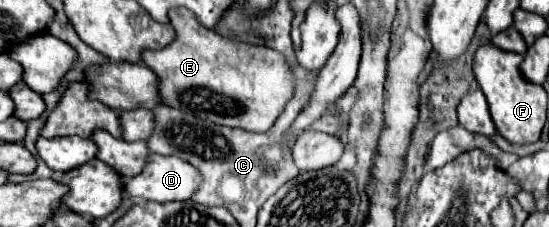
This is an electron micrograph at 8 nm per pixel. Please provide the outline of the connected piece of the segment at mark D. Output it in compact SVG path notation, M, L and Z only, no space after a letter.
M149 155L147 167L143 173L131 177L131 179L123 179L123 187L125 191L133 197L133 199L145 199L145 201L157 201L157 203L167 203L167 201L187 201L195 195L197 187L201 183L201 175L199 171L179 159L179 157L163 157L163 155Z

